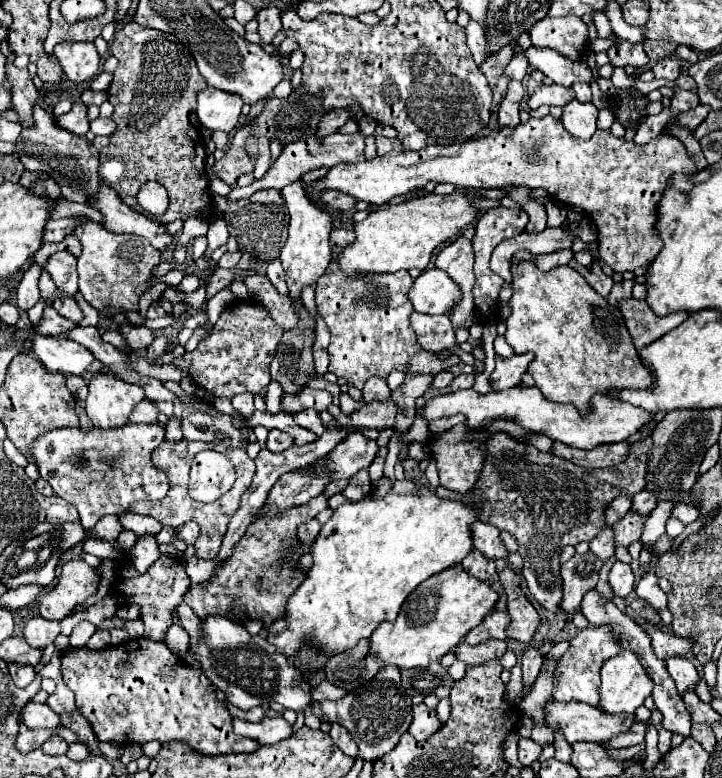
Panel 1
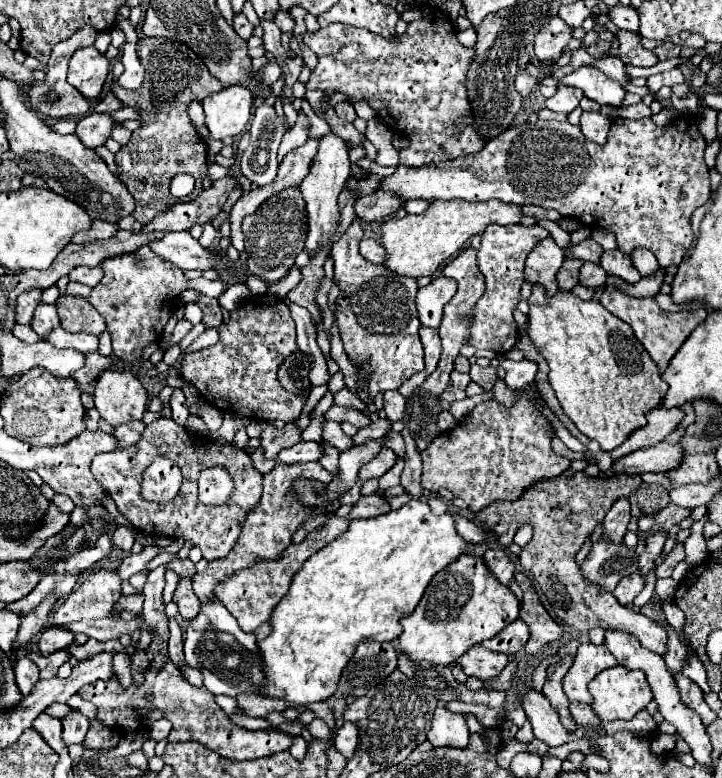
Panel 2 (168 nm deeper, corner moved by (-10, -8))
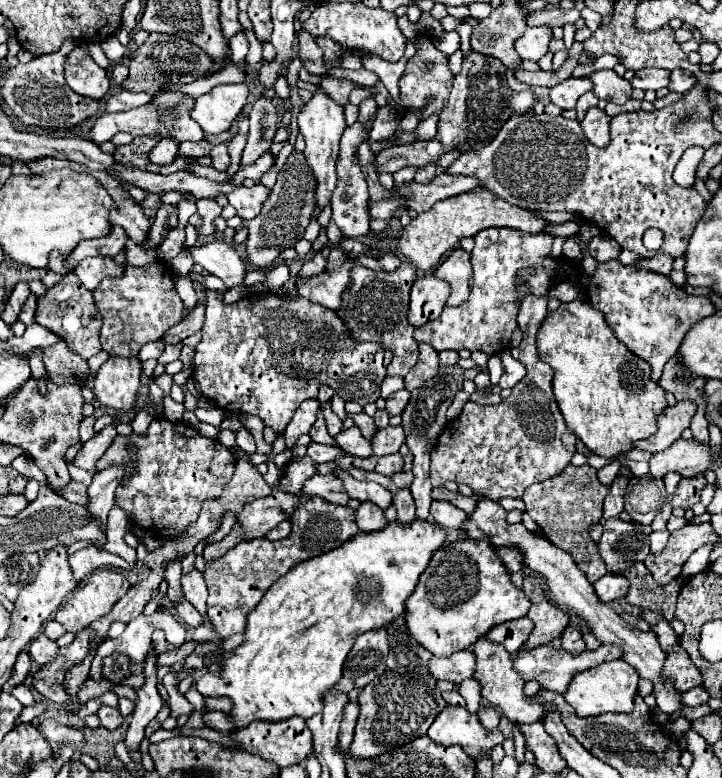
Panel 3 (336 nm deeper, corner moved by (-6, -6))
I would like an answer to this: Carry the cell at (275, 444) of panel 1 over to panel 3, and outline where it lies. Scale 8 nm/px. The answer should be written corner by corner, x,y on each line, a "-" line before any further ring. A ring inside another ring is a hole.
310,443
308,445
308,457
312,457
316,463
330,463
336,461
338,457
344,457
346,453
340,451
340,447
332,445
320,445
320,443

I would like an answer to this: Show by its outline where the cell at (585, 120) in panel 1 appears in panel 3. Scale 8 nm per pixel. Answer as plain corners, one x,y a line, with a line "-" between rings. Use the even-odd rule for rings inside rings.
592,107
582,121
582,131
592,145
606,147
610,141
610,117
602,109

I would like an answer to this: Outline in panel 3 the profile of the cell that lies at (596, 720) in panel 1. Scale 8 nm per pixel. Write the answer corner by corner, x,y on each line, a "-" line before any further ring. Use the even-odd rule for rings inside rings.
482,637
480,641
476,641
476,645
472,645
474,657
476,657
476,681
482,687
482,697
492,705
492,707
500,707
502,713
514,721
514,723
536,723
540,721
540,717
544,715
544,707
536,701
532,701
528,695
524,695
524,679
512,669
512,655
506,653
506,649
498,643
488,641
486,637

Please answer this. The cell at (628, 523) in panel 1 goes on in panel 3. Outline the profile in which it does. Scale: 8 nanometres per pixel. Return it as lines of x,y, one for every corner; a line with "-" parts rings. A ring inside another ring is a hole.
696,475
692,479
682,479
678,483
678,489
672,497
672,507
684,507
684,509
692,509
694,503
700,501
700,493
706,487
706,477
704,475

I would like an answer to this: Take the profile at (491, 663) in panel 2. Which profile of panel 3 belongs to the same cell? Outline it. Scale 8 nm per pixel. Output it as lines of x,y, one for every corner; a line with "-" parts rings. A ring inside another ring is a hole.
470,649
456,651
450,657
432,657
428,661
428,671
436,679
452,681
456,685
462,683
464,679
472,677
474,667
476,667
476,659
474,659
474,653

